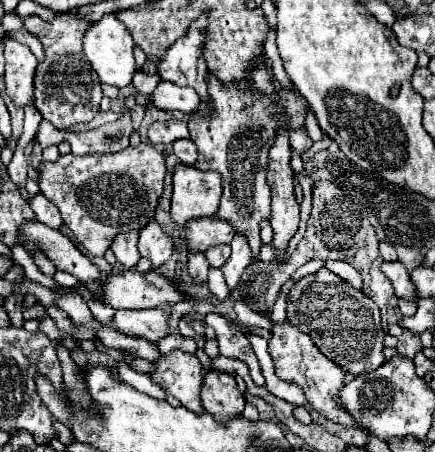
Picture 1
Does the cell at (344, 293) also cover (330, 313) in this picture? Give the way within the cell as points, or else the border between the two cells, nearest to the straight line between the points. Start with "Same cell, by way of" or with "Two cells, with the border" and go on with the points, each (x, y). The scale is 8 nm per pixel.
Same cell, by way of (331, 315)

